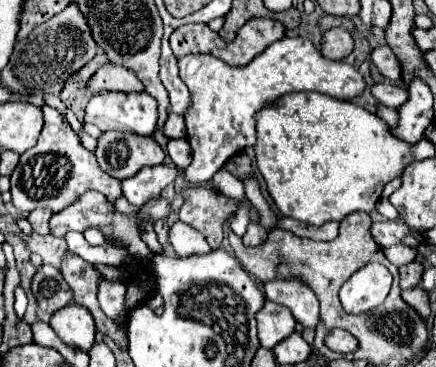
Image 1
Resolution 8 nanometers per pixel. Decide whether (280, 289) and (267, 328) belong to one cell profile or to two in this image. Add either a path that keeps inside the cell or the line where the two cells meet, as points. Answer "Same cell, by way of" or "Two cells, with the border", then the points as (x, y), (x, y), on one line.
Two cells, with the border (267, 300), (273, 301), (274, 303), (283, 305), (284, 307), (290, 309), (292, 315), (296, 318), (297, 322)

